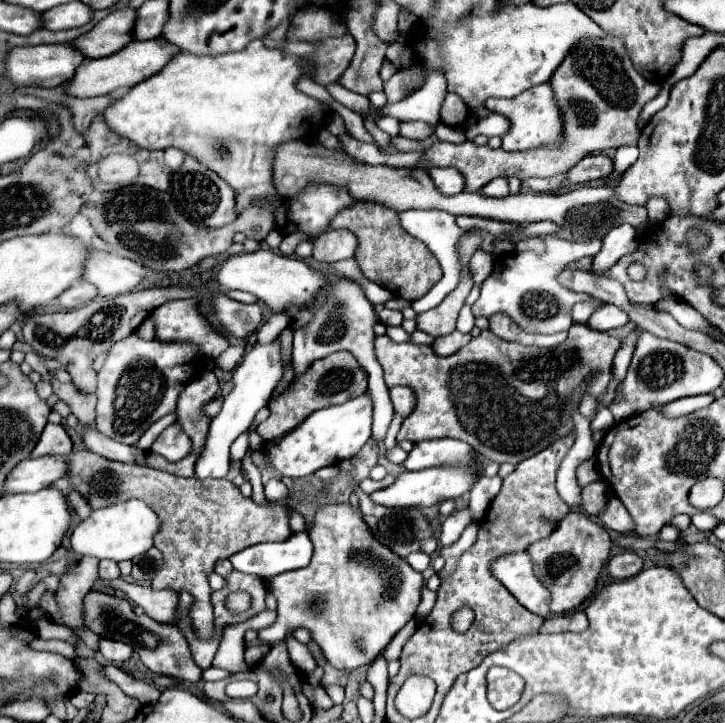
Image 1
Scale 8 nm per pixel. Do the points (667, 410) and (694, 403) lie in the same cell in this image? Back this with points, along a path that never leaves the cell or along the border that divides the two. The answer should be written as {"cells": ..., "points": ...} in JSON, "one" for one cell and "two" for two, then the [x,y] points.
{"cells":"one","points":[[681,406]]}

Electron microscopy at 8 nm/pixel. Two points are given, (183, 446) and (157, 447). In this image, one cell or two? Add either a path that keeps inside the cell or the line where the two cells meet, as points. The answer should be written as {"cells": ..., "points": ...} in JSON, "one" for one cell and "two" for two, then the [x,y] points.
{"cells":"one","points":[[167,451]]}

